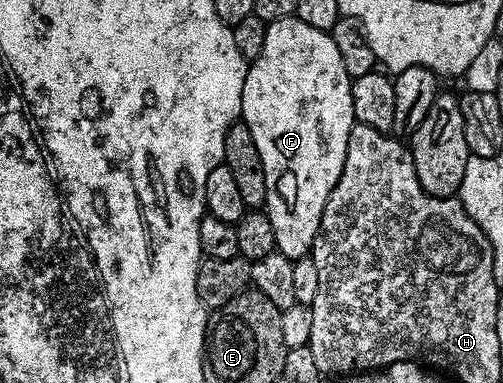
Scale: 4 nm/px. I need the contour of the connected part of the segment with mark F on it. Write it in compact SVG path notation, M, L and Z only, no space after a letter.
M296 16L270 22L261 55L248 64L241 121L249 127L253 143L257 143L257 151L261 151L267 188L265 212L273 223L275 248L286 257L298 259L310 254L311 245L319 233L325 203L333 187L337 187L337 179L341 179L345 151L349 147L349 131L357 124L351 94L352 80L349 71L345 71L341 51L337 51L337 43L333 43L330 32L309 27L309 23Z

